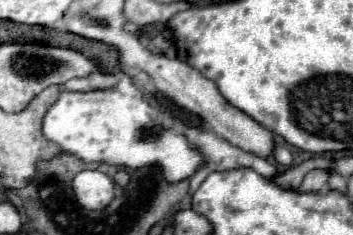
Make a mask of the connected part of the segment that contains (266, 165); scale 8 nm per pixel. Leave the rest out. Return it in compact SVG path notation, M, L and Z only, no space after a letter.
M186 128L184 132L188 136L188 140L206 156L206 166L202 166L192 178L190 178L190 194L194 194L198 190L198 186L202 184L202 180L216 170L234 170L234 168L252 168L254 172L258 172L264 178L274 178L278 174L276 166L266 160L266 158L258 158L250 152L244 152L232 144L228 144L226 140L222 140L220 136L216 136L212 130L206 128Z

